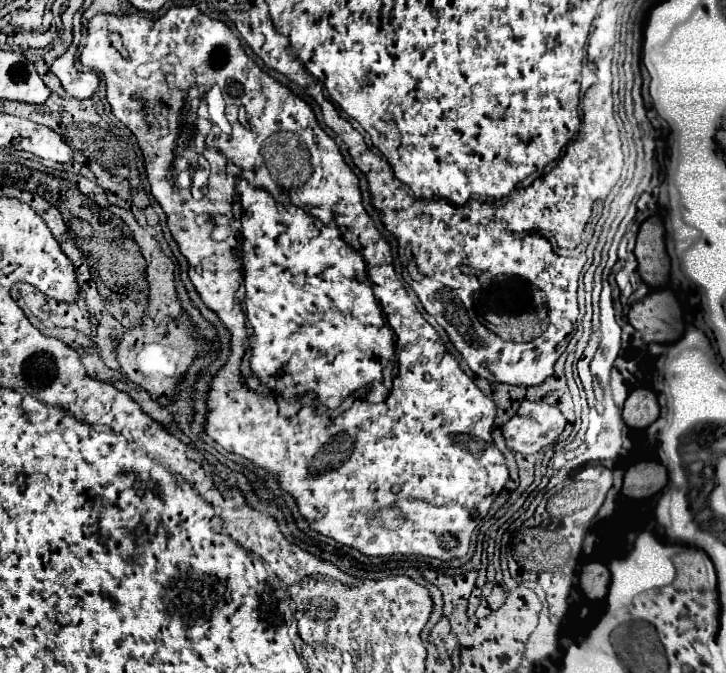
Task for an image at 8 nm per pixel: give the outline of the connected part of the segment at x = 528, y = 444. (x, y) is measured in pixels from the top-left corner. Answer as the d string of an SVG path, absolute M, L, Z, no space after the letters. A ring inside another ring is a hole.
M534 402L530 407L520 407L518 414L502 426L502 434L510 450L530 456L552 444L562 434L564 426L566 418L556 406Z

